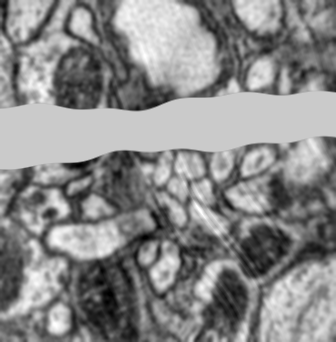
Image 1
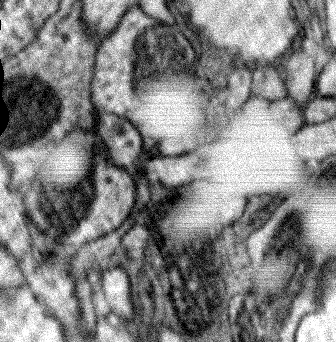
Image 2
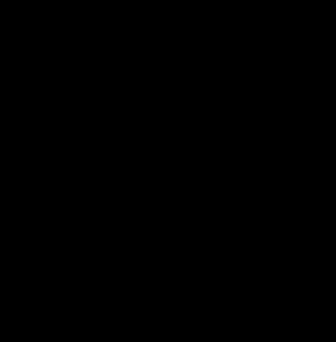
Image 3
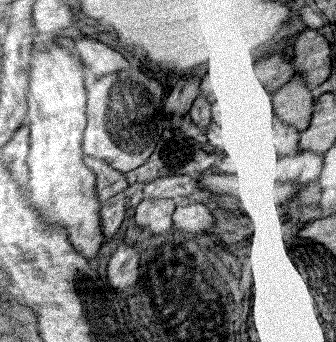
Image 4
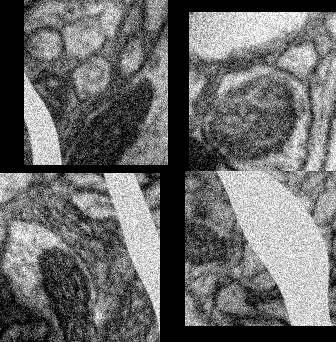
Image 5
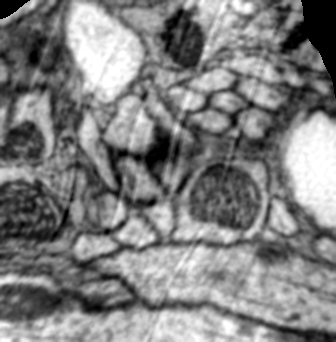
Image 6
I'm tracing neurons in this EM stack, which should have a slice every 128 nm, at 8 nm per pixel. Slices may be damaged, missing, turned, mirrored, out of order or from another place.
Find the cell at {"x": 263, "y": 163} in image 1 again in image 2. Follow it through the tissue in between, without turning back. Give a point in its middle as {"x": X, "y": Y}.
{"x": 319, "y": 110}

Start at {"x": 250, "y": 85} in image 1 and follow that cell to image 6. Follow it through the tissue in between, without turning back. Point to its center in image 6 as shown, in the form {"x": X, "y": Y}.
{"x": 130, "y": 131}

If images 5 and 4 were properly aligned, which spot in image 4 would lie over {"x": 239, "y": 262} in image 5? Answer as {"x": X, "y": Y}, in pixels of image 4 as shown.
{"x": 314, "y": 91}

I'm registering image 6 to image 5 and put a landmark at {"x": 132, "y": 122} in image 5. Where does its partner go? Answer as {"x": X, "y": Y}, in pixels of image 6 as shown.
{"x": 52, "y": 316}

